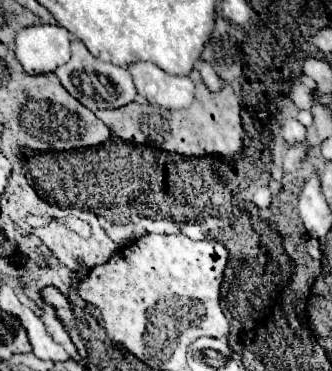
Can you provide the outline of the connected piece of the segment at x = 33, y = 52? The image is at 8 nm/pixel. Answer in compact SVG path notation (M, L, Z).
M56 24L22 28L16 34L16 58L28 74L54 72L70 60L70 32Z

